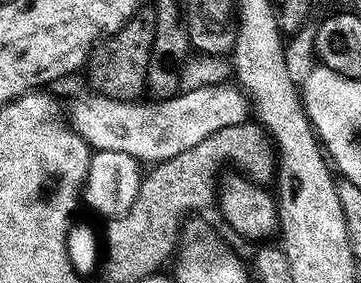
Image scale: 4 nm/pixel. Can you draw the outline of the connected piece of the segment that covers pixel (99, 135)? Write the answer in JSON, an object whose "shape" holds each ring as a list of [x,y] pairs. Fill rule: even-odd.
{"shape":[[[207,85],[181,92],[167,100],[146,102],[111,99],[91,92],[72,102],[68,123],[94,151],[114,150],[129,154],[140,163],[154,166],[168,161],[225,126],[244,123],[249,116],[249,100],[236,85]]]}

